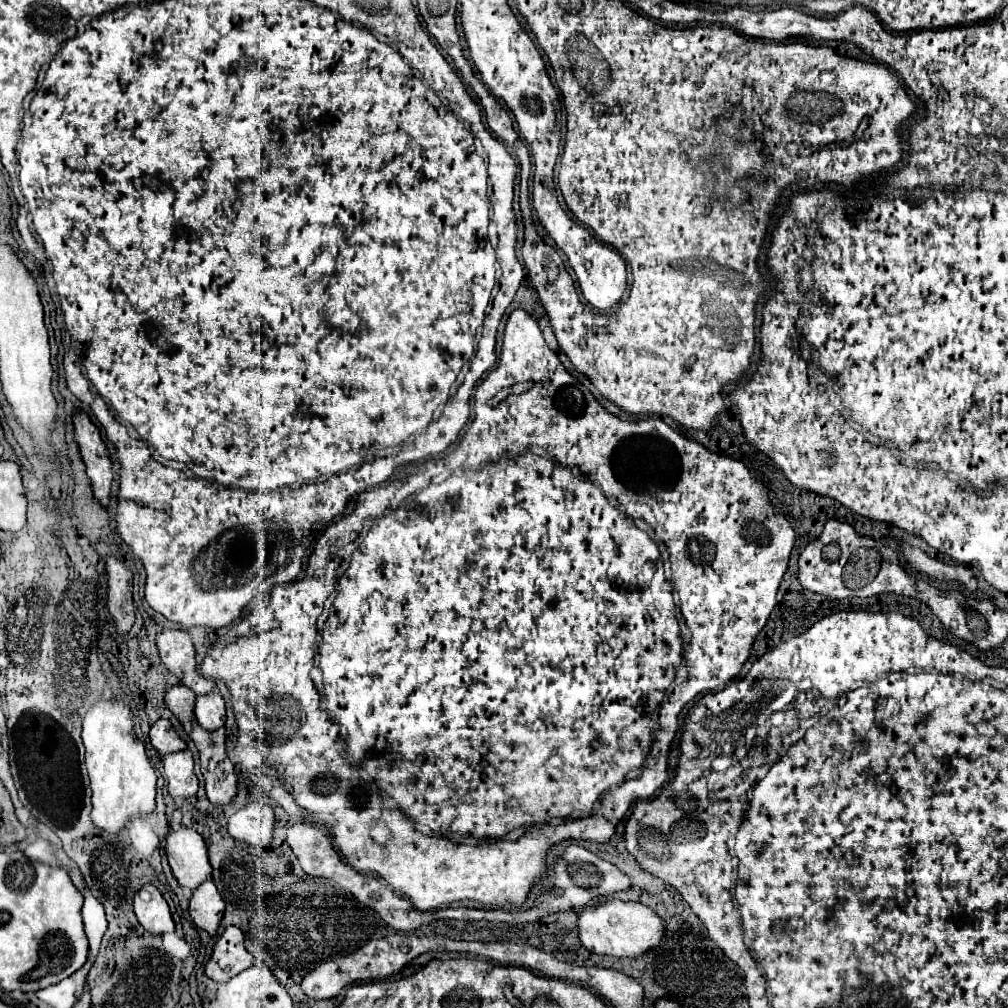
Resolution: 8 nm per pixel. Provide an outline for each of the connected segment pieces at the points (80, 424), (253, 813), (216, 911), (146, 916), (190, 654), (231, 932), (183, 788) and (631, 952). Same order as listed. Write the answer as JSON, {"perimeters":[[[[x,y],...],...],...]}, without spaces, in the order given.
{"perimeters":[[[[79,411],[73,415],[73,427],[75,427],[75,441],[79,443],[81,457],[93,485],[93,495],[103,507],[109,507],[111,487],[113,487],[113,461],[101,439],[101,433],[91,423],[87,413]]],[[[253,801],[229,817],[229,833],[253,847],[267,847],[273,839],[273,823],[273,807]]],[[[209,879],[201,883],[189,901],[189,915],[197,927],[205,929],[209,935],[217,933],[217,927],[225,913],[225,901],[219,895],[215,883]]],[[[147,883],[141,887],[141,891],[135,895],[135,915],[145,931],[153,935],[173,933],[175,923],[169,911],[167,901],[163,899],[161,891],[155,887],[155,883]]],[[[165,629],[157,635],[157,647],[161,661],[169,671],[173,671],[183,685],[193,689],[197,695],[207,695],[213,691],[215,681],[205,679],[197,671],[195,647],[187,631],[181,629]]],[[[227,927],[213,947],[213,955],[205,967],[205,975],[213,981],[229,981],[253,965],[253,955],[245,949],[239,927]]],[[[189,749],[169,753],[163,757],[163,775],[171,797],[191,797],[197,793],[199,781],[193,773],[193,757]]],[[[611,899],[607,903],[583,909],[579,917],[579,939],[581,943],[597,955],[613,957],[639,957],[651,947],[657,947],[663,937],[663,921],[645,905],[633,901]]]]}

